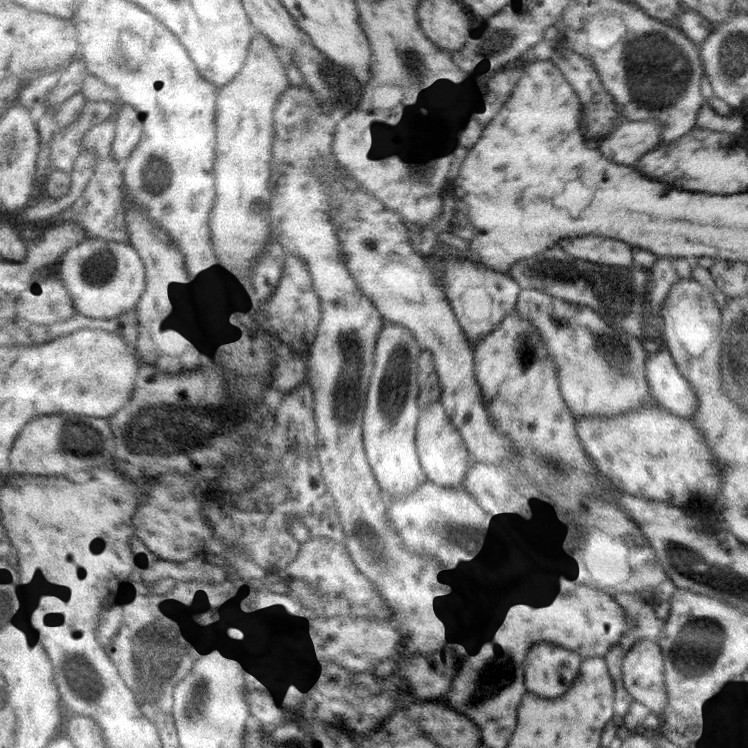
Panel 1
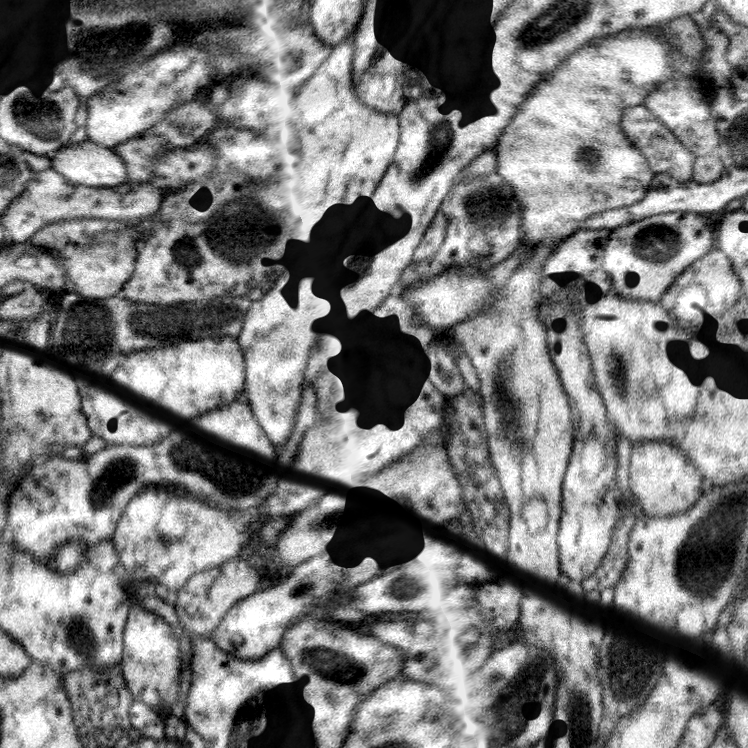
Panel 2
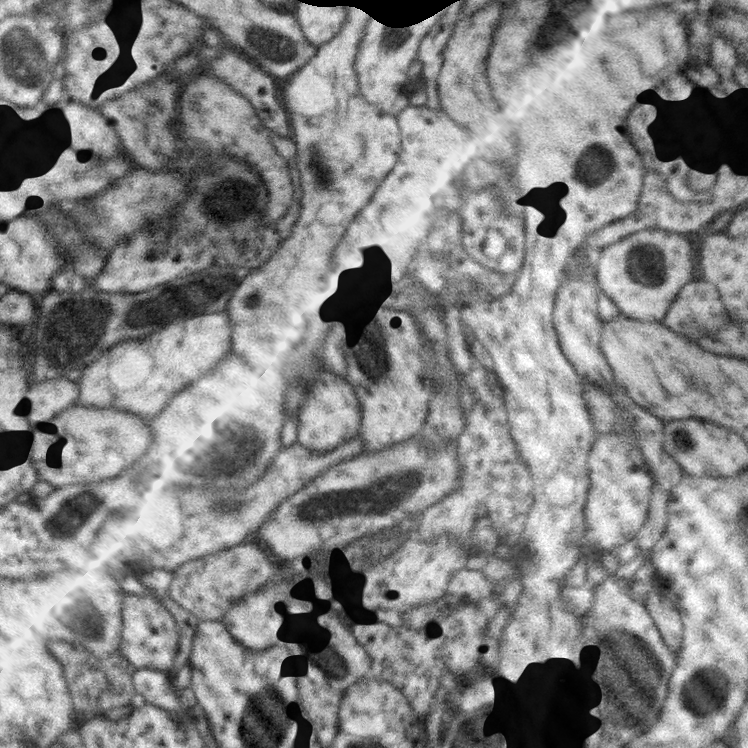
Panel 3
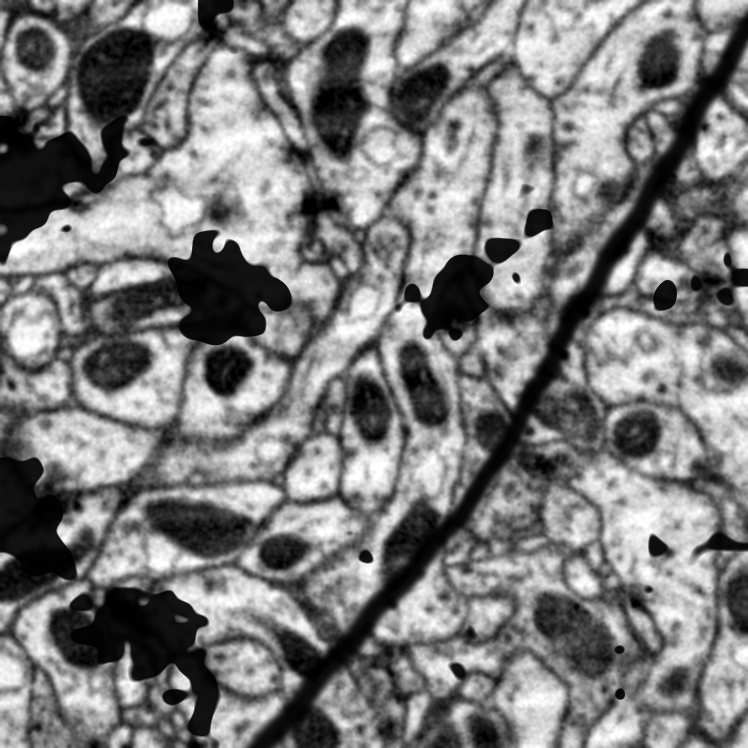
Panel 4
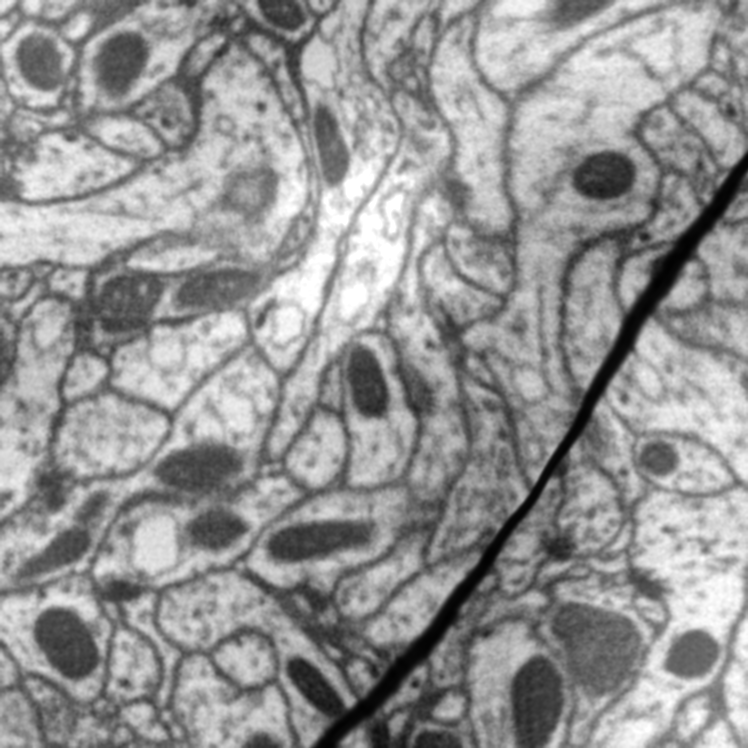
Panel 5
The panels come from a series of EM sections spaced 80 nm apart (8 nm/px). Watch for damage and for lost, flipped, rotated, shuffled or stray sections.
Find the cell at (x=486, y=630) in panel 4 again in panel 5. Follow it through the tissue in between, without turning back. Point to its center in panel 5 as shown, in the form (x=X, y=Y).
(x=532, y=602)

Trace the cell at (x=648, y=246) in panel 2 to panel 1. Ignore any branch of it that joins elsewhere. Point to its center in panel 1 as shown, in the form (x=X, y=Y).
(x=105, y=280)

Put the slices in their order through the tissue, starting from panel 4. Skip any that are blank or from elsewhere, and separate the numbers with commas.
4, 1, 5, 3, 2

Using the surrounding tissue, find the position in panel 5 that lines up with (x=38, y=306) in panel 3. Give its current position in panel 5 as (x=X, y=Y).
(x=86, y=279)

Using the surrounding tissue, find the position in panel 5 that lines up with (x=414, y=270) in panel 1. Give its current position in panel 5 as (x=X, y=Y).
(x=344, y=281)

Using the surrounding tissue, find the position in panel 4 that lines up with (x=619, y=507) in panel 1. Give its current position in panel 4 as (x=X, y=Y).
(x=139, y=495)

